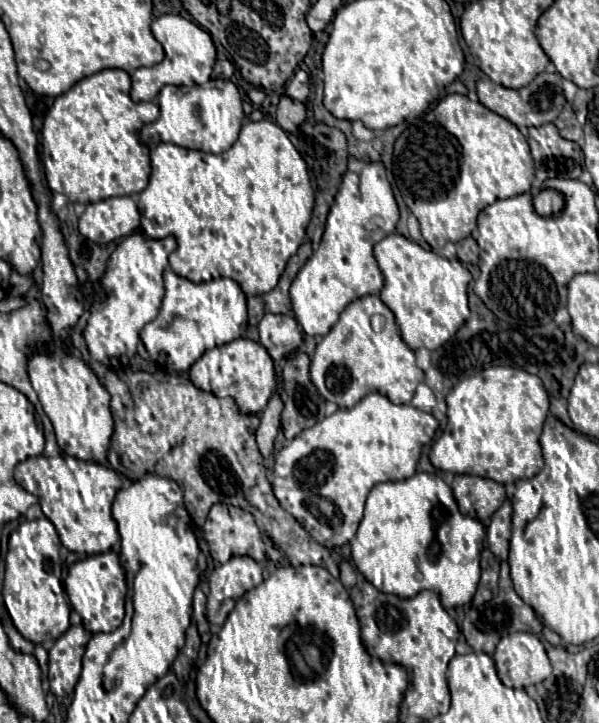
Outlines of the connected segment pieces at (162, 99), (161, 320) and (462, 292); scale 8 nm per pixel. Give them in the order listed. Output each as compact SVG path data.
M209 80L203 86L191 86L191 88L189 86L163 86L163 90L159 92L159 108L161 108L159 120L153 124L145 124L145 128L141 128L141 142L147 146L155 146L159 142L171 142L171 144L191 148L191 150L221 154L233 146L233 142L239 136L241 124L245 120L241 94L231 80Z
M171 268L165 270L165 298L159 316L145 324L141 330L141 340L165 372L183 372L205 352L205 348L215 348L237 340L247 330L247 298L239 284L231 278L215 278L209 282L191 282L177 276Z
M389 234L375 244L375 258L385 278L381 300L393 310L401 336L411 350L441 348L467 320L467 284L471 280L469 270L457 270L443 256L421 248L401 234Z

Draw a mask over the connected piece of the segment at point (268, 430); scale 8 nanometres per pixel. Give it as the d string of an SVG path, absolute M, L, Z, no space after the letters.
M273 392L271 400L267 402L267 406L261 412L261 426L257 430L257 444L259 444L259 450L265 460L269 460L271 452L273 452L273 440L279 432L281 410L283 410L283 400L281 400L279 392Z

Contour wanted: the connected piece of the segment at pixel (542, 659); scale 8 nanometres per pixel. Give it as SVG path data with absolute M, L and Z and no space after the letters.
M515 632L505 636L495 650L497 674L509 688L539 684L551 674L551 664L541 640L535 634Z

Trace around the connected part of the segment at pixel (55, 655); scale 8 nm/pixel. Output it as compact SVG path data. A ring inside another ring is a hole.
M69 626L48 652L48 680L55 696L69 696L81 674L81 658L91 634L83 626Z

